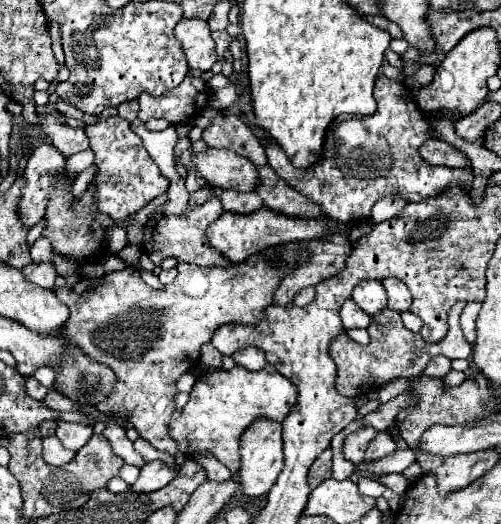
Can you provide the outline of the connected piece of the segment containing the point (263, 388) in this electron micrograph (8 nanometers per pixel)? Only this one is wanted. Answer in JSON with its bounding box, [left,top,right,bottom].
[170,364,294,474]

